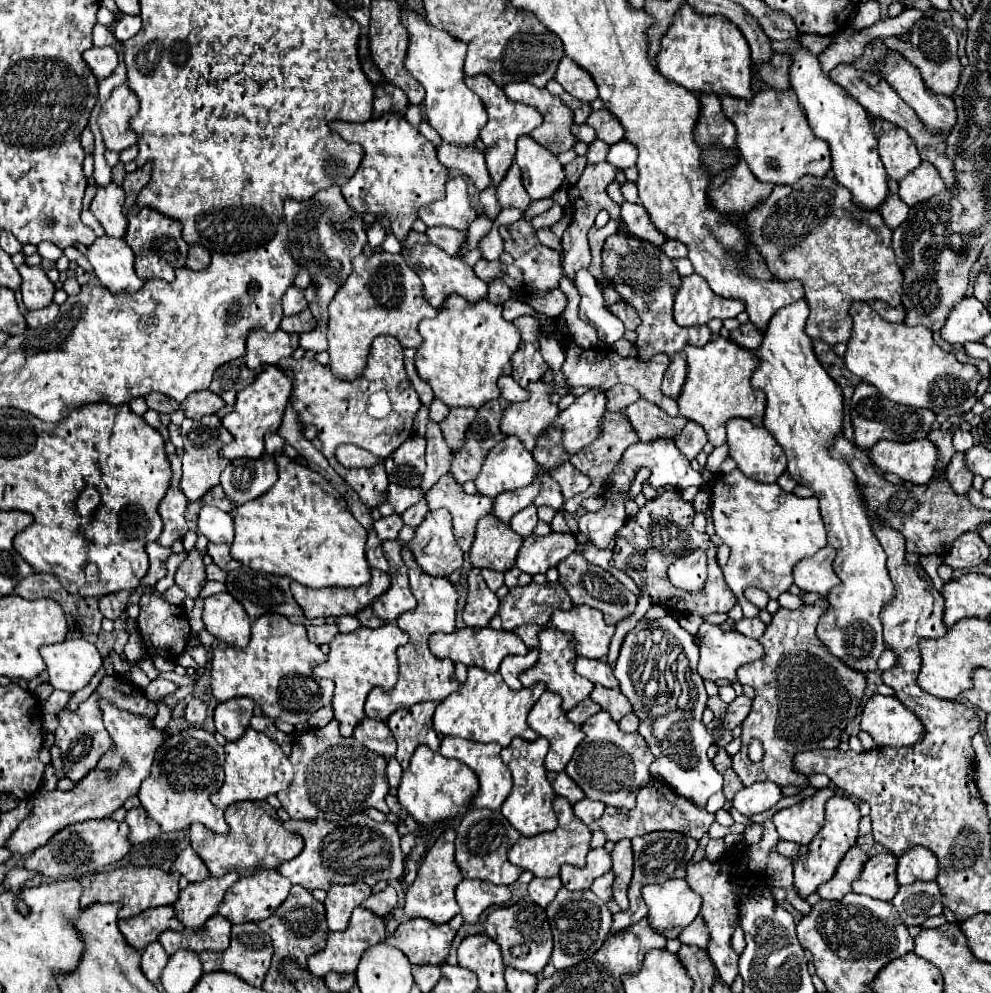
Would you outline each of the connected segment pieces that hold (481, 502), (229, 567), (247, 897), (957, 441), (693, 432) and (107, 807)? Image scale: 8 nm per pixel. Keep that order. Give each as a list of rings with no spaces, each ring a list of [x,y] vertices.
[[[443,475],[427,491],[425,499],[429,503],[429,509],[449,509],[453,517],[455,539],[465,553],[471,549],[477,521],[485,517],[493,507],[493,499],[485,499],[481,495],[467,495],[451,475]]]
[[[209,543],[207,553],[213,557],[213,563],[219,565],[223,571],[233,571],[233,569],[237,569],[237,567],[241,565],[239,561],[233,561],[233,557],[231,557],[231,553],[229,553],[229,545]]]
[[[257,871],[255,875],[243,877],[237,883],[233,883],[233,887],[229,887],[229,891],[225,893],[225,899],[219,905],[219,915],[229,919],[231,923],[261,921],[261,919],[273,915],[273,911],[287,899],[289,889],[291,889],[291,883],[281,873],[277,873],[277,871]]]
[[[957,429],[957,431],[953,433],[953,445],[957,447],[957,451],[967,451],[967,449],[971,449],[971,447],[973,447],[973,437],[971,437],[971,433],[965,433],[965,431]]]
[[[689,421],[689,423],[685,425],[685,429],[683,429],[683,433],[675,439],[675,443],[677,443],[677,447],[681,449],[681,453],[683,453],[689,461],[693,461],[693,459],[697,457],[697,453],[701,453],[703,445],[707,443],[707,435],[705,435],[705,431],[703,431],[701,425]]]
[[[101,699],[101,711],[105,715],[105,729],[111,735],[115,747],[109,753],[105,753],[105,757],[99,759],[97,769],[89,771],[79,783],[75,783],[71,791],[55,789],[39,791],[39,795],[33,795],[31,813],[19,823],[19,827],[5,845],[13,853],[27,855],[35,851],[67,825],[111,817],[119,807],[123,807],[123,803],[129,797],[137,795],[143,779],[149,777],[153,755],[157,747],[163,747],[163,743],[167,741],[167,731],[157,729],[153,721],[145,719],[143,715],[133,715],[131,711],[115,707],[113,703],[109,703],[109,699]]]

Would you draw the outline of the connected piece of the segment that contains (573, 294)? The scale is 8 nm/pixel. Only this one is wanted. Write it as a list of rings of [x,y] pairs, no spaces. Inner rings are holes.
[[[563,277],[561,279],[561,285],[559,285],[561,291],[565,291],[565,295],[569,295],[569,305],[563,313],[565,321],[569,323],[569,331],[571,331],[571,339],[575,345],[583,347],[583,349],[593,349],[597,347],[597,333],[593,329],[589,329],[589,325],[585,325],[579,317],[577,317],[577,307],[579,307],[579,291],[573,287],[573,283]]]

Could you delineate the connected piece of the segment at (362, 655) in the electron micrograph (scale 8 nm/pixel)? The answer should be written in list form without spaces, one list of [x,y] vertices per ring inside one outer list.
[[[395,623],[381,625],[377,629],[359,627],[353,633],[339,633],[331,643],[329,659],[325,665],[317,665],[313,669],[315,677],[329,677],[335,681],[335,695],[333,695],[333,711],[335,719],[341,723],[341,735],[351,737],[353,729],[361,719],[365,719],[365,699],[373,687],[393,689],[393,683],[397,683],[397,647],[405,645],[409,641],[409,635],[401,631]]]

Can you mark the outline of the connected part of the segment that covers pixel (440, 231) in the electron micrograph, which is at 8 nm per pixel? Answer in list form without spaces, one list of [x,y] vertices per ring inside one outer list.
[[[429,227],[425,231],[425,235],[433,245],[441,247],[447,255],[457,255],[457,251],[465,239],[465,233],[459,233],[449,227]]]

